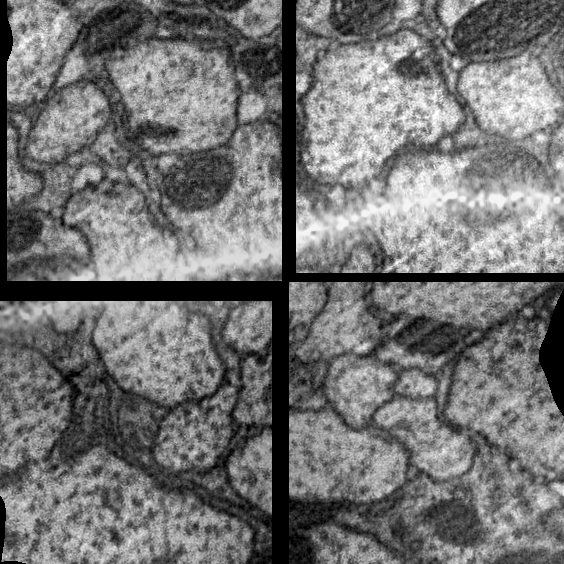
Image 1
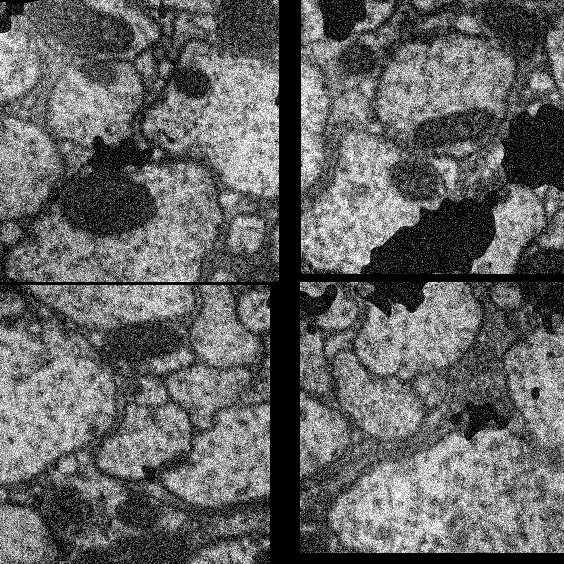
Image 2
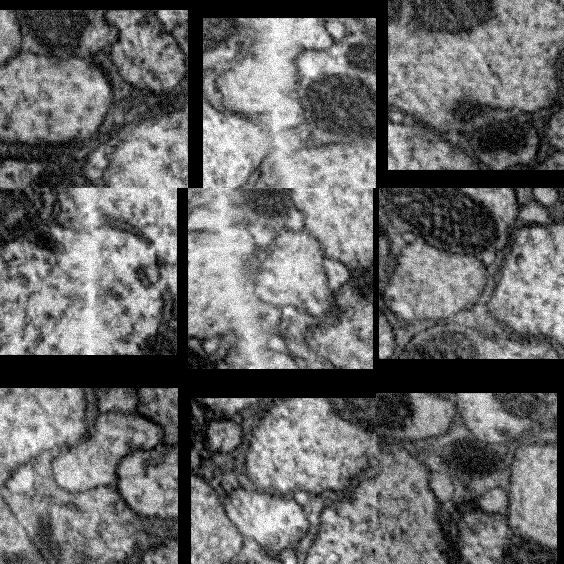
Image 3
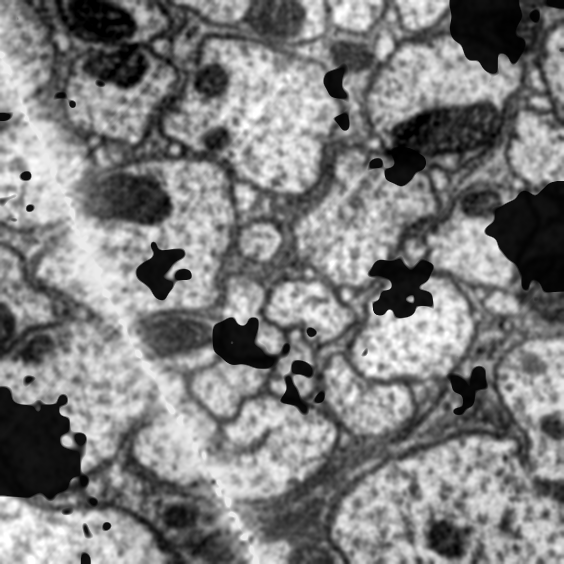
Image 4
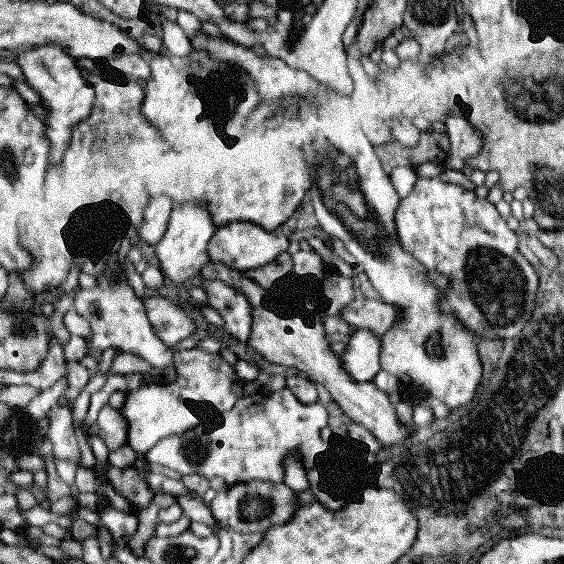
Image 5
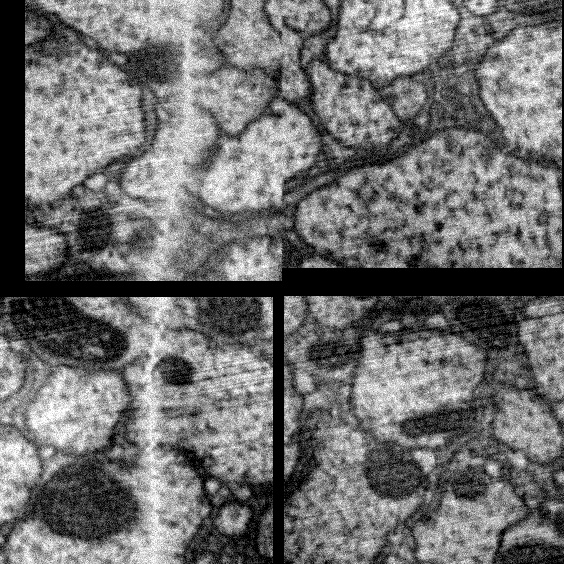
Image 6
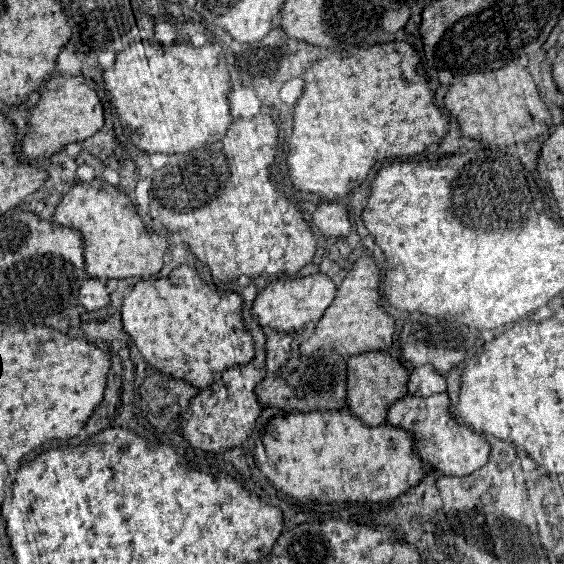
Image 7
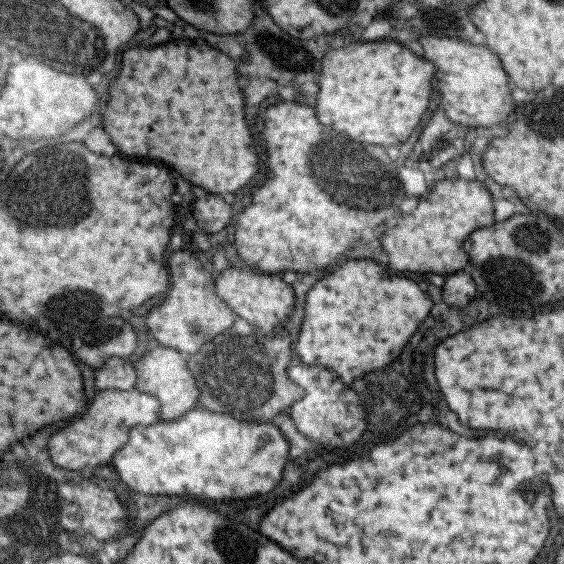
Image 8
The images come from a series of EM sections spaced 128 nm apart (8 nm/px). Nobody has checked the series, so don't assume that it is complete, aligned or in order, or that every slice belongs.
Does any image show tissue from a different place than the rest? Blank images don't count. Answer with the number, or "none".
5

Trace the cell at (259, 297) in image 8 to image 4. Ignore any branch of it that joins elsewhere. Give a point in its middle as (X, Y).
(311, 305)

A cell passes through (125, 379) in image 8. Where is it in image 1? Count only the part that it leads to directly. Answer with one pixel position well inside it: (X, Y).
(413, 383)

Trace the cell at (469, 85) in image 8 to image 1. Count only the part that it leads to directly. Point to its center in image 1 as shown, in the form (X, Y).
(75, 113)

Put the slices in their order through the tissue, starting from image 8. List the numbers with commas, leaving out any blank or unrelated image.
8, 3, 7, 1, 6, 2, 4

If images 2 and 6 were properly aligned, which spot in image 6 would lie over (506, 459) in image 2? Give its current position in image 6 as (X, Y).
(486, 167)

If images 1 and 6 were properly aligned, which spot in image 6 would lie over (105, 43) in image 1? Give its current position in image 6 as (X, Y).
(476, 333)

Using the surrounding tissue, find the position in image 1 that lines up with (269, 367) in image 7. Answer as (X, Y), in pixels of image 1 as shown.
(249, 387)

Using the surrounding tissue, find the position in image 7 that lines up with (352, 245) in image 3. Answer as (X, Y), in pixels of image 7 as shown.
(19, 74)

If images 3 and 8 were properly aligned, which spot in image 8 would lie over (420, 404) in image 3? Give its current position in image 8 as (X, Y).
(239, 2)

